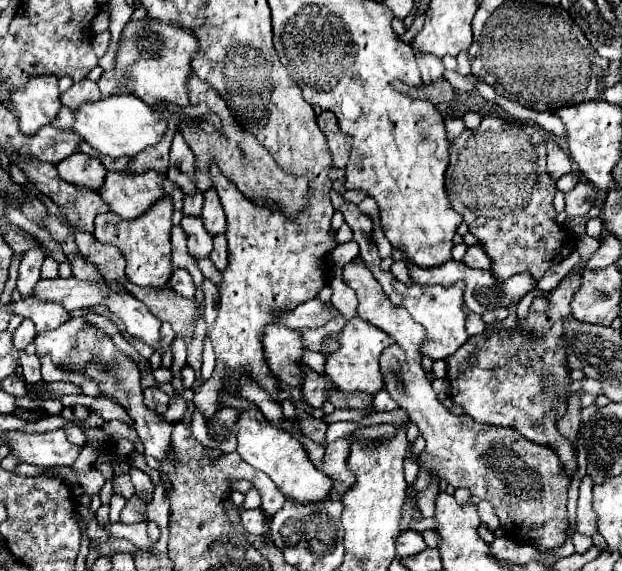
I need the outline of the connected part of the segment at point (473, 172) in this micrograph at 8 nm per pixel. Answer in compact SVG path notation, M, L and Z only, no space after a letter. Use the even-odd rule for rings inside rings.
M486 114L482 118L482 124L474 130L464 130L456 140L450 142L450 164L446 168L446 194L448 194L448 200L452 204L452 208L464 218L464 222L468 224L468 232L474 234L480 242L480 246L484 248L484 252L488 254L488 258L492 260L492 274L496 278L496 282L504 282L508 278L512 278L514 274L520 274L520 272L528 272L534 280L542 278L550 268L554 268L556 264L560 264L562 260L566 260L574 248L576 248L576 240L572 238L572 234L558 222L556 222L556 210L554 210L554 194L556 194L556 180L548 174L546 170L546 142L548 142L548 136L546 136L546 130L544 128L536 128L536 126L530 126L530 124L522 124L522 122L516 122L516 120L508 120L508 118L500 118L500 116L494 116L494 114Z

